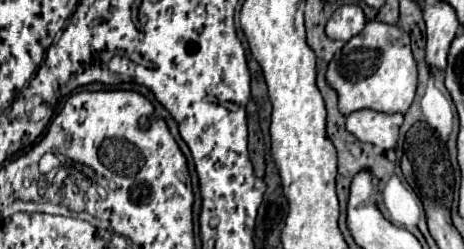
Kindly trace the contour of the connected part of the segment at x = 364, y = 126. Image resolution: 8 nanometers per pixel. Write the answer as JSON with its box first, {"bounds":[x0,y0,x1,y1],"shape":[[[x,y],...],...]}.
{"bounds":[347,109,403,149],"shape":[[[359,109],[347,117],[347,131],[351,131],[359,141],[373,143],[381,149],[391,149],[397,143],[401,123],[403,123],[401,113]]]}

